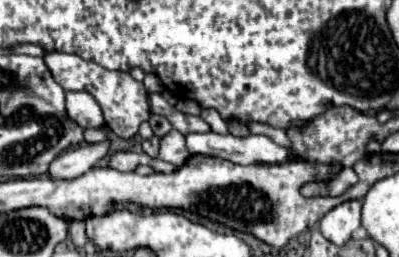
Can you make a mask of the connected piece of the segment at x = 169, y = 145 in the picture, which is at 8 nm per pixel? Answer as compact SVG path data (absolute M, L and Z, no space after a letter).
M171 130L169 134L165 134L161 138L161 150L159 150L159 158L165 162L171 162L175 166L181 166L187 158L187 146L185 146L185 136L177 130Z

